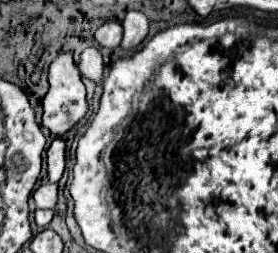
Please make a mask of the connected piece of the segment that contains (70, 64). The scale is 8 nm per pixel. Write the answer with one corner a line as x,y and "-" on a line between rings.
62,52
56,56
56,60
50,64
50,74
48,74
48,94
42,100
44,106
44,116
42,116
42,124
56,136
62,136
64,132
68,132
72,126
78,124
78,120
84,118
84,114
88,112
88,104
86,104
86,86
82,82
80,70
74,62
74,54
72,52

